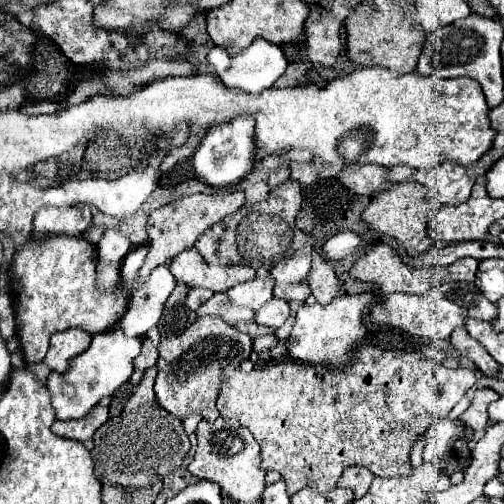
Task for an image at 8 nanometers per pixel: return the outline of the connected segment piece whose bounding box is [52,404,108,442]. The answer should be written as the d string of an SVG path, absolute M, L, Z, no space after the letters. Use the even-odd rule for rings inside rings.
M94 406L84 418L80 420L68 420L68 422L62 422L62 420L56 420L52 424L52 432L60 438L70 438L70 440L78 440L78 442L84 442L84 440L90 440L94 436L94 432L108 420L108 408L104 406Z

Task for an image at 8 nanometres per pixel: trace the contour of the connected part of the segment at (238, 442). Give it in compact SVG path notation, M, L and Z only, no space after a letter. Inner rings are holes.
M218 416L216 422L200 420L196 428L198 448L194 454L194 460L188 466L188 472L198 480L210 480L216 482L222 492L232 496L236 502L254 502L262 498L264 492L264 476L260 468L260 446L256 444L250 430L242 428L238 420L234 418L222 418Z

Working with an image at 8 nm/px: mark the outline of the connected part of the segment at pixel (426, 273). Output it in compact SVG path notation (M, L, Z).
M376 244L368 254L356 260L350 276L376 284L382 294L424 294L432 286L432 272L432 268L408 268L392 246Z

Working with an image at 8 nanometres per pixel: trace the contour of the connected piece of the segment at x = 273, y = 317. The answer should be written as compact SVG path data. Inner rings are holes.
M272 298L260 310L254 312L254 322L262 326L270 326L270 328L280 328L288 316L290 316L288 302Z

